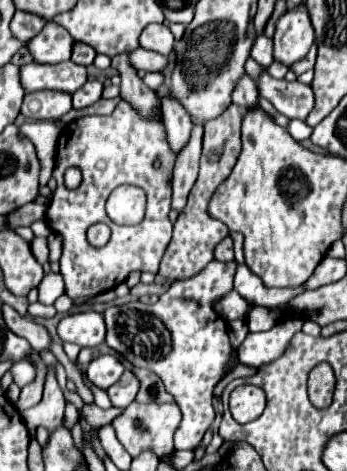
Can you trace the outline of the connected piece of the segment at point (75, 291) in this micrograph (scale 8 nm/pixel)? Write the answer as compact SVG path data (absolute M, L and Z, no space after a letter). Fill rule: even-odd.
M121 100L115 106L115 112L111 116L83 116L71 124L67 124L59 136L57 142L57 164L53 168L53 178L57 180L57 188L53 192L53 198L47 206L45 222L47 226L63 238L63 254L61 254L61 276L65 280L65 294L69 298L83 298L83 296L97 296L101 292L107 292L115 288L117 284L125 282L125 278L131 272L153 272L157 274L159 262L165 254L165 248L169 246L171 240L171 220L169 220L169 210L171 210L171 180L173 180L173 164L175 164L177 154L171 152L169 142L165 140L165 126L161 122L151 122L145 120L137 110L133 110L131 104L125 104ZM155 160L161 162L159 168L155 168ZM69 166L77 166L83 172L83 182L79 188L69 190L63 184L63 172ZM121 184L133 184L143 188L149 194L147 202L147 212L141 224L137 226L119 226L111 222L111 218L105 212L105 202L113 188ZM105 222L111 228L111 240L103 248L95 248L87 242L87 228L91 224Z

